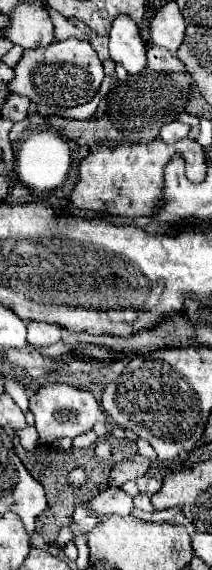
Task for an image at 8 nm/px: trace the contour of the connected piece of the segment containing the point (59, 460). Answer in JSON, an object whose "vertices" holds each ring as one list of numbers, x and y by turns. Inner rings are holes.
{"vertices":[[112,438,112,456,108,460,100,460,96,458,94,454,94,448,72,448,70,452,58,452,56,448,52,446,38,446,36,450,28,452,24,450,22,446,16,446,16,454,18,458,22,460,22,464,26,466,26,470,46,488,46,498,48,498,48,510,36,520,36,532,48,542,52,544,60,532,62,526,70,524,70,518,74,514,74,508,82,502,88,502,92,500,94,496,98,496,100,492,104,492,108,488,108,478,110,478,110,472,114,468,116,462,120,460,128,460,136,454,136,442,134,440,118,440,118,438],[76,468,82,468,86,472,86,482,82,486,72,486,68,482,68,476,72,470]]}

